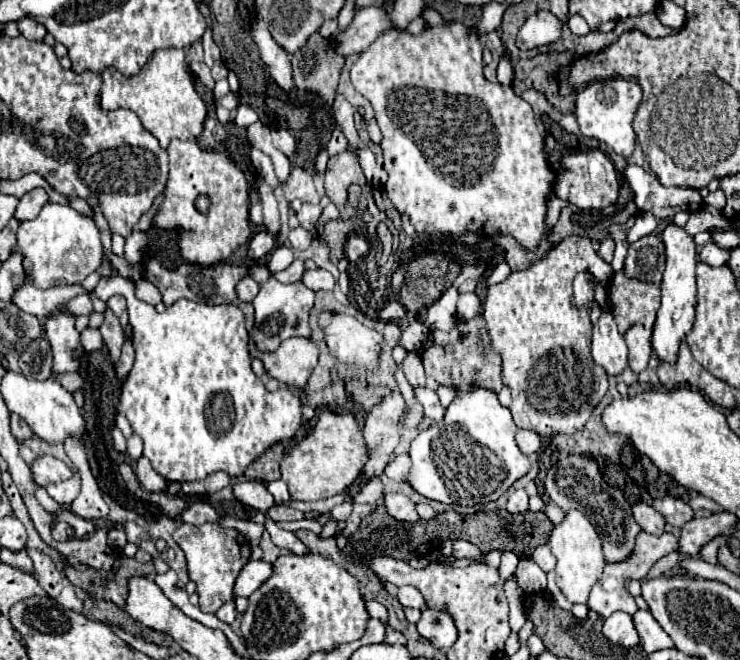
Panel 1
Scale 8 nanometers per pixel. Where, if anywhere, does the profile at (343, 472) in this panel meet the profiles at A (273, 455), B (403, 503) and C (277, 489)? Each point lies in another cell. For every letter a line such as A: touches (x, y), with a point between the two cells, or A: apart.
A: touches (279, 465)
B: apart
C: touches (288, 487)

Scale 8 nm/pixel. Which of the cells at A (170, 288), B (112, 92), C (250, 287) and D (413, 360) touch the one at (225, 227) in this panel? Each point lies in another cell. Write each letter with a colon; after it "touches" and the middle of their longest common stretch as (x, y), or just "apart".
A: touches (201, 263)
B: touches (180, 139)
C: apart
D: apart

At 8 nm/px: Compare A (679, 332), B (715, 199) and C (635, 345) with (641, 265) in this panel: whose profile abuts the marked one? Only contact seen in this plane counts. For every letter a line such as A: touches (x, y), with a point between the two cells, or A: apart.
A: touches (665, 259)
B: apart
C: apart

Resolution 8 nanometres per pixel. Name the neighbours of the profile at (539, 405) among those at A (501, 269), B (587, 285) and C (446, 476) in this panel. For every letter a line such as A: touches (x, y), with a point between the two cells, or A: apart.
A: touches (500, 281)
B: touches (573, 291)
C: touches (512, 416)

